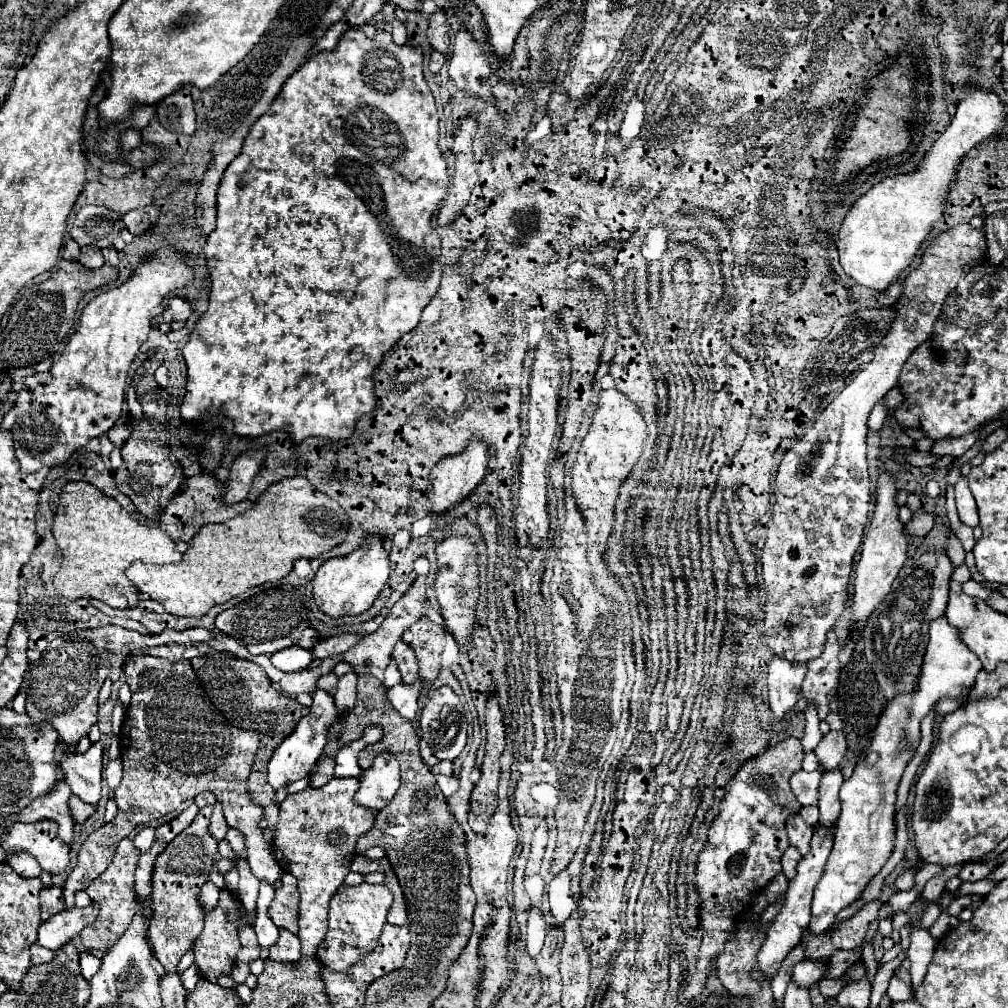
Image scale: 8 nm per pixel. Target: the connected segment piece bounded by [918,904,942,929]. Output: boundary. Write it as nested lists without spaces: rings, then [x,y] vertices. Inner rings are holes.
[[[931,904],[924,911],[924,914],[922,915],[922,918],[920,920],[920,924],[918,925],[924,929],[929,929],[938,919],[941,912],[942,909],[939,905]]]

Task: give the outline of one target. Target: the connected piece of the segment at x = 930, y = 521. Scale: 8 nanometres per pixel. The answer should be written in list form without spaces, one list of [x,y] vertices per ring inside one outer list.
[[[916,512],[912,516],[912,520],[906,524],[906,532],[908,532],[908,536],[914,534],[914,536],[922,538],[932,530],[934,522],[936,522],[936,514],[934,512]]]

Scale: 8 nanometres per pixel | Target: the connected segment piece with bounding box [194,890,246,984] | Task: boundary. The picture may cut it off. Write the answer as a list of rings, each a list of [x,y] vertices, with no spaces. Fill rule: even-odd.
[[[222,890],[216,908],[212,908],[212,910],[206,912],[206,926],[204,926],[202,934],[200,934],[200,936],[196,938],[196,942],[194,942],[194,952],[196,952],[196,960],[194,960],[194,964],[198,966],[200,974],[202,974],[206,980],[214,982],[214,984],[218,982],[218,978],[220,978],[222,974],[230,976],[230,972],[232,972],[232,968],[234,968],[234,958],[236,958],[238,948],[240,948],[240,942],[238,942],[238,928],[236,928],[236,916],[238,916],[238,912],[242,912],[242,914],[246,916],[246,912],[244,912],[242,904],[236,900],[236,896],[232,896],[228,890]]]

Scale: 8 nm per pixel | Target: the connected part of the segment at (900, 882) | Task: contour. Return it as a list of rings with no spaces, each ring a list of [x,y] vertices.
[[[908,862],[908,868],[896,878],[896,888],[898,890],[910,890],[914,886],[914,876],[916,876],[916,868]]]

